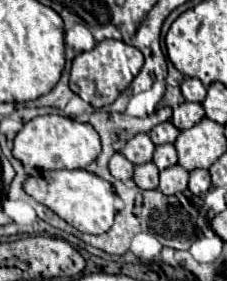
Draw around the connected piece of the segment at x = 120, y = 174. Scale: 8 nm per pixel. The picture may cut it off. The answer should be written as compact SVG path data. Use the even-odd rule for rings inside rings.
M115 154L111 160L109 160L109 172L113 178L119 178L119 180L129 180L133 176L133 164L123 156L123 154Z

